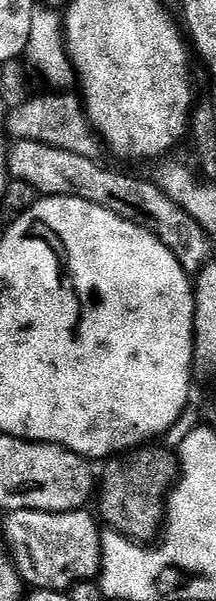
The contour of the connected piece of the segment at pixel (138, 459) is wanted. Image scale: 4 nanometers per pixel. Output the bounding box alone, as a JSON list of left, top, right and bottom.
[99,447,179,543]

